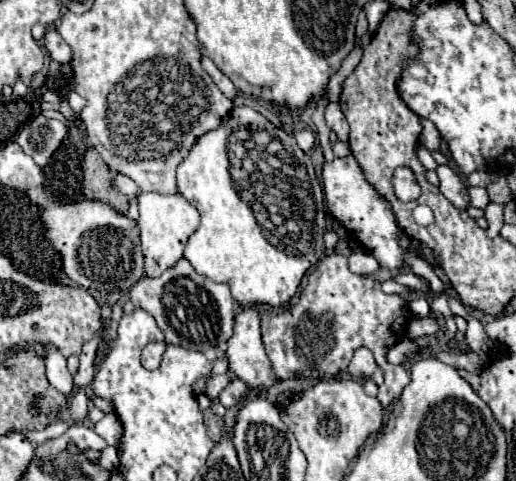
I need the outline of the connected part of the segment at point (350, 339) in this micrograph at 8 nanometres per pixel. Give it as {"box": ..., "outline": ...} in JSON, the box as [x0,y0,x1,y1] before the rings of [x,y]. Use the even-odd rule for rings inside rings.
{"box":[262,254,410,410],"outline":[[[330,254],[318,260],[314,266],[314,272],[308,278],[308,286],[302,290],[298,302],[290,306],[288,310],[272,310],[262,316],[262,340],[266,346],[266,354],[272,362],[272,370],[278,380],[290,380],[290,378],[300,378],[300,376],[320,376],[320,378],[336,378],[346,374],[346,366],[352,360],[352,354],[356,348],[370,348],[376,364],[384,370],[384,386],[378,392],[378,400],[384,410],[392,406],[394,400],[402,394],[404,386],[410,382],[410,372],[400,364],[392,366],[386,356],[388,350],[400,340],[400,324],[402,318],[404,322],[408,320],[408,302],[398,296],[398,294],[384,294],[380,290],[380,282],[370,278],[370,276],[360,276],[348,270],[348,260],[346,256],[340,254]]]}

